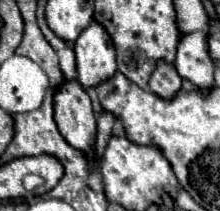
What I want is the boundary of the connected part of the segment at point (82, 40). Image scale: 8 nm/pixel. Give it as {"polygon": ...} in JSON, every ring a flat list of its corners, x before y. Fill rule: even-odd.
{"polygon":[[91,22,75,40,77,80,83,88,93,88,117,72,111,36,99,22]]}

